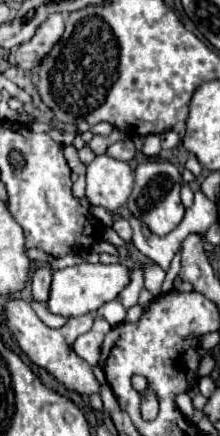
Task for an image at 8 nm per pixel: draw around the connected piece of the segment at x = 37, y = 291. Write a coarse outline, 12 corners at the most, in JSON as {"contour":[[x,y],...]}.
{"contour":[[38,268],[32,276],[34,300],[46,304],[52,272]]}

